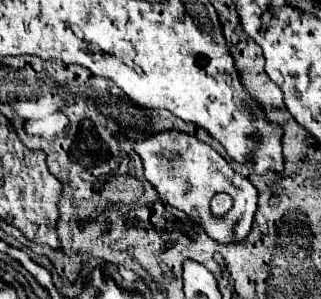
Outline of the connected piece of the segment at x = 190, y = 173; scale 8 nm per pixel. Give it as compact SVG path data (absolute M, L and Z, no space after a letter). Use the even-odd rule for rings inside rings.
M162 131L154 133L154 137L146 137L142 141L134 141L134 151L140 155L144 163L146 181L160 193L160 197L184 211L196 225L204 227L206 233L222 243L242 241L250 231L250 221L254 221L258 191L256 187L234 173L230 164L210 145L196 139L194 135L180 131ZM216 193L228 193L234 199L234 205L226 217L216 219L210 213L210 199Z

